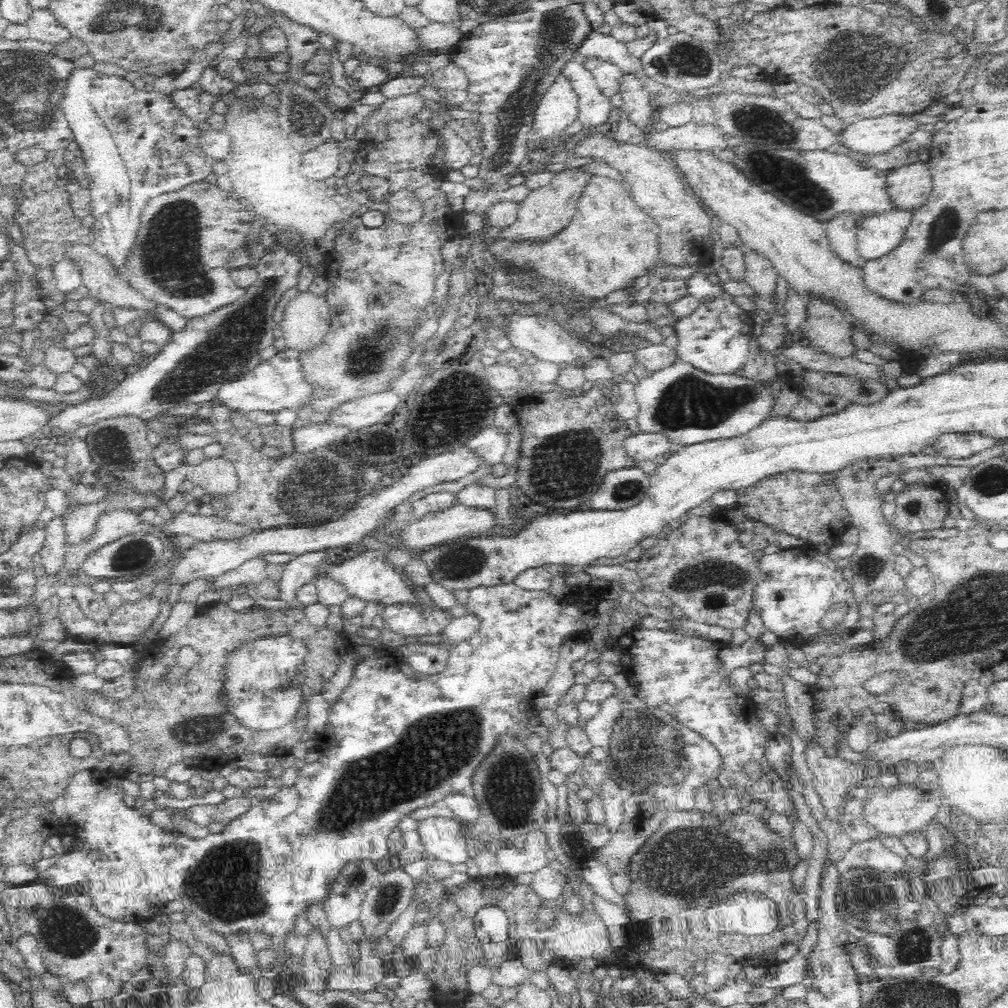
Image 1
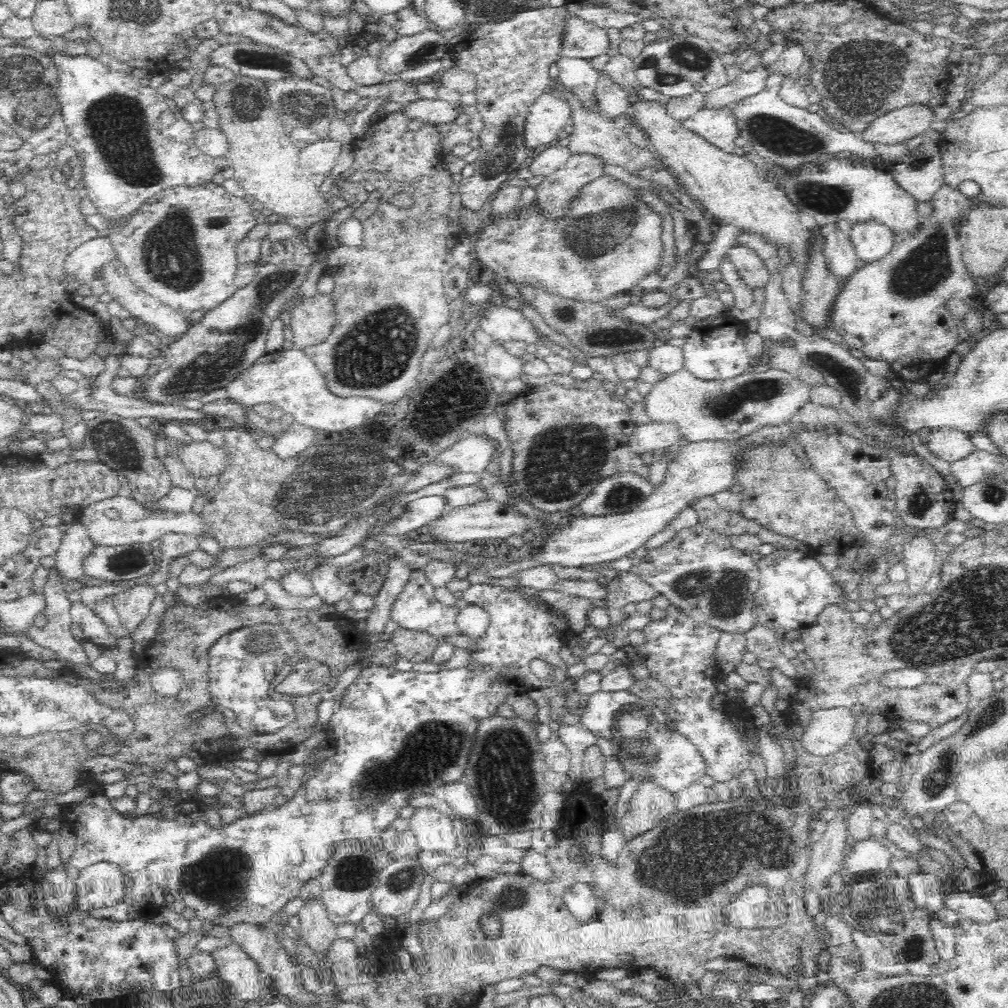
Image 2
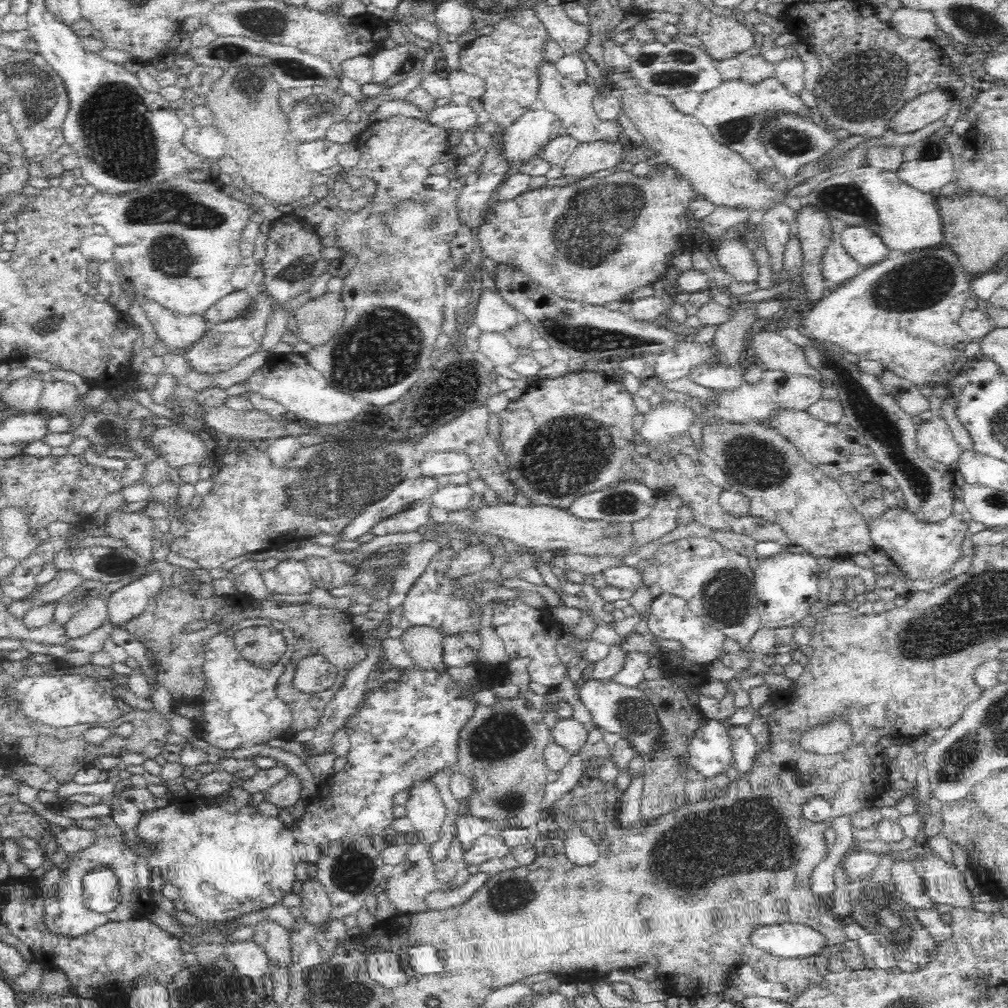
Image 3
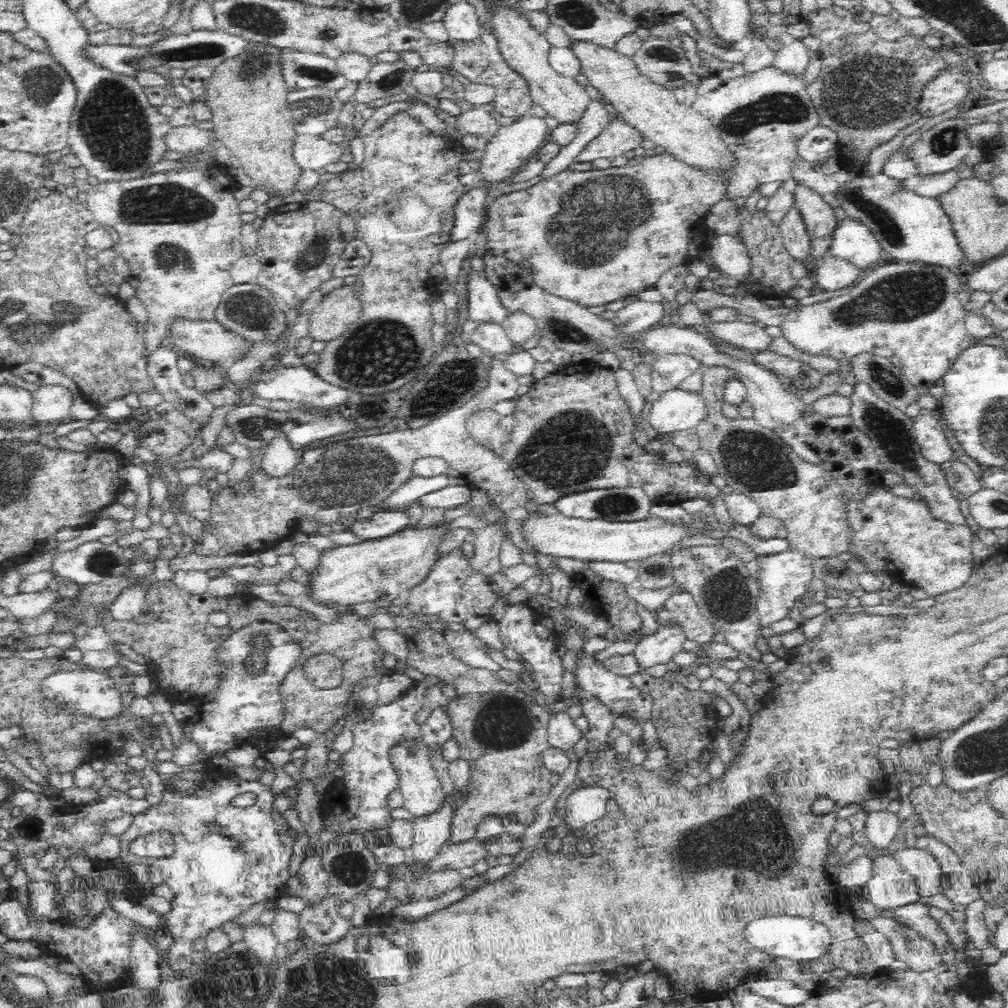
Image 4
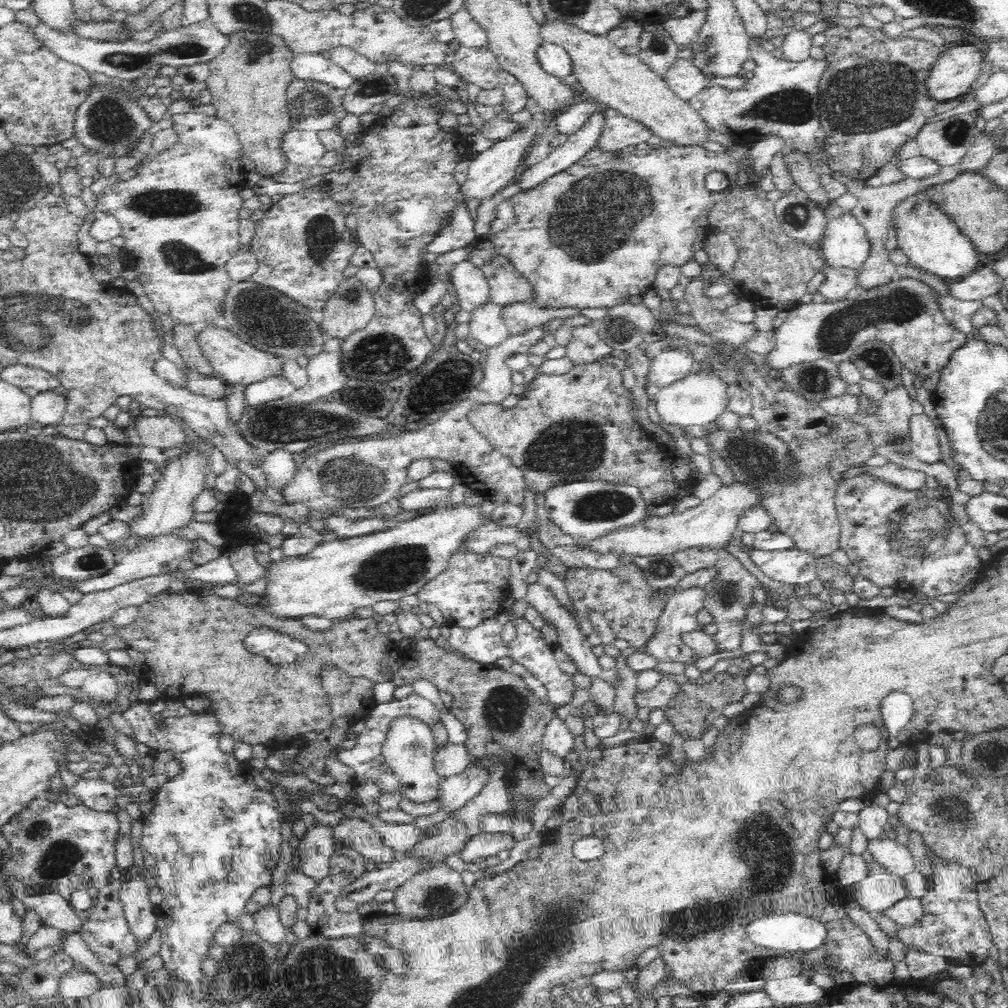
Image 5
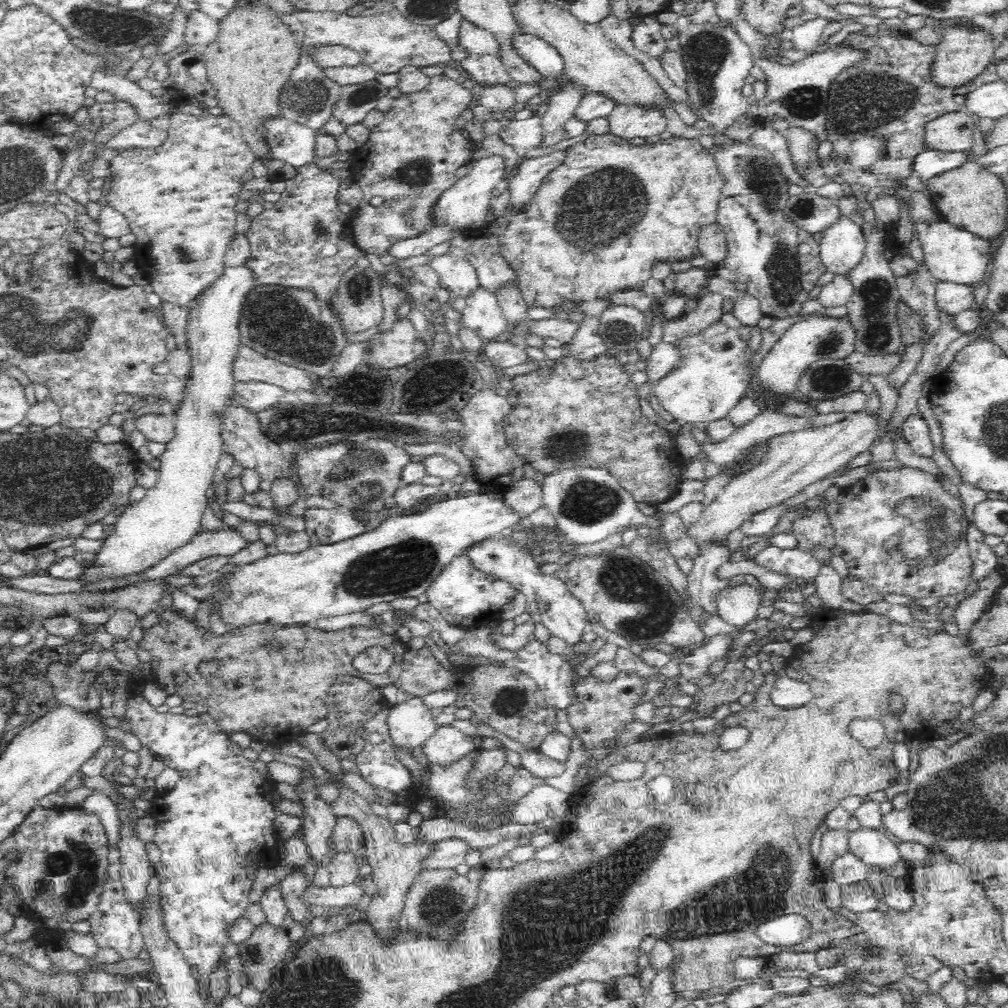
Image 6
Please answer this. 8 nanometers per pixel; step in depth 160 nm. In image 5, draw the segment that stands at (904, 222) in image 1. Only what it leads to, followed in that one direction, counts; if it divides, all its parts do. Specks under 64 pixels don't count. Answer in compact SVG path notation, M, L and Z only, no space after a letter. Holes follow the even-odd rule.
M845 214L828 220L819 251L828 266L860 271L871 247L865 227L852 214Z

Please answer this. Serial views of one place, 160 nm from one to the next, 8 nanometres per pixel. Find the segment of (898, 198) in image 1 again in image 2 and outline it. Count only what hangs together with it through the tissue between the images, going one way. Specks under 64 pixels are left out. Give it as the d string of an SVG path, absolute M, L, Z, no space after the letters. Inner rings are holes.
M936 144L914 148L902 164L889 166L894 181L916 203L931 202L934 194L942 187L940 154Z

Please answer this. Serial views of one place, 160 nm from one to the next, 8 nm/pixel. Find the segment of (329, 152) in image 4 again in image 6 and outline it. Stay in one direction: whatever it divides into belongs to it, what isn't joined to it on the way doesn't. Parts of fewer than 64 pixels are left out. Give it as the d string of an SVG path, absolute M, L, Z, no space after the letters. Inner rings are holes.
M274 118L265 123L266 141L269 142L271 158L300 168L316 160L317 131L284 118Z

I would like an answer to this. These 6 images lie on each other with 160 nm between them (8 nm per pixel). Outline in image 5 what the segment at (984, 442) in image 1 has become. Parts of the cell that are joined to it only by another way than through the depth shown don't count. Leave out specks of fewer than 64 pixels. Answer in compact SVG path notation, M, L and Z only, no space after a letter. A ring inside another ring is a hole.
M928 414L912 415L909 422L908 437L910 438L912 453L918 460L926 464L942 461L942 448L936 424Z

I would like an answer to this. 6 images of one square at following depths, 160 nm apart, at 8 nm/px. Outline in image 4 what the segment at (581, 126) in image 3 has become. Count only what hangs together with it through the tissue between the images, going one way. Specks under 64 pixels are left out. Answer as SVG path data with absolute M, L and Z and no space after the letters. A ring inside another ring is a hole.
M497 6L488 22L491 32L498 37L498 50L514 70L528 81L533 104L538 104L548 116L556 118L559 124L580 126L582 116L592 101L586 88L575 78L562 76L550 65L551 45L543 34L538 34L518 13L515 6Z

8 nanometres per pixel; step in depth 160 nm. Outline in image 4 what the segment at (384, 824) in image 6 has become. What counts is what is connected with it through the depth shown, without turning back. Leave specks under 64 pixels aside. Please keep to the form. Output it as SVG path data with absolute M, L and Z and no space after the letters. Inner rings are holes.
M420 628L415 629L414 633L408 633L406 635L409 653L407 656L407 664L409 667L420 671L424 675L438 676L446 684L453 684L456 689L456 697L454 700L450 701L447 705L449 708L449 714L452 718L453 725L453 736L452 739L458 743L458 749L460 749L460 759L466 761L471 770L471 777L469 780L469 788L465 791L463 803L455 810L455 814L451 820L450 828L450 837L447 842L457 843L460 841L467 841L473 838L475 835L476 826L485 817L496 817L500 820L502 826L508 821L516 822L516 824L522 823L524 827L532 825L535 820L535 811L538 806L544 802L549 797L551 788L553 785L550 783L551 772L546 768L545 762L543 761L543 753L549 748L549 735L548 735L548 726L550 715L546 710L538 706L534 701L534 698L528 696L527 694L519 691L519 688L516 684L507 684L502 679L499 678L496 672L490 672L483 669L474 669L464 665L463 662L460 662L455 656L452 656L451 648L448 646L448 643L445 641L445 633L434 631L429 628Z

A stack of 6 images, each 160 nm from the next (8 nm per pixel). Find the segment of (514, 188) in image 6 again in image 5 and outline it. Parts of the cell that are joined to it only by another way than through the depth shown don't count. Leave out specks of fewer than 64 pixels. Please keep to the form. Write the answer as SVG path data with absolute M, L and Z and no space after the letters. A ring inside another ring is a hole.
M598 110L587 116L585 123L560 146L553 146L546 160L528 170L521 170L517 183L522 191L538 186L547 178L576 164L588 150L596 146L605 123L605 111Z

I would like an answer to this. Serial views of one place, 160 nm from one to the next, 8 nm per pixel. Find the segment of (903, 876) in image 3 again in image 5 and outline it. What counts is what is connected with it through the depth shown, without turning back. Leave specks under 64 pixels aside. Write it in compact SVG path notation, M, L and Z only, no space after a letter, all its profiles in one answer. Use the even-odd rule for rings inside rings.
M871 859L868 865L868 876L850 888L853 900L862 908L875 915L908 898L908 886L902 875L888 872L886 866Z

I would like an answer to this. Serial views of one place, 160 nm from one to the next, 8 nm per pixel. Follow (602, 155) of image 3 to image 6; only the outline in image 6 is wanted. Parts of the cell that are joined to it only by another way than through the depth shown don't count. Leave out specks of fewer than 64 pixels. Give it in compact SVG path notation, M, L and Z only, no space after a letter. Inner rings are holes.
M639 106L615 107L607 116L608 133L622 140L648 138L664 132L667 127L666 117L659 109L646 109Z

